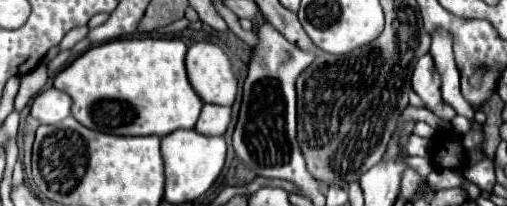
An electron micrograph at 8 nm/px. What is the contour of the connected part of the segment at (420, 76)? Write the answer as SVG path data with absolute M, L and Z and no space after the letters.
M424 55L422 59L418 59L414 73L412 73L412 89L426 103L426 109L430 109L442 119L454 119L456 111L448 107L440 97L440 75L430 55Z

